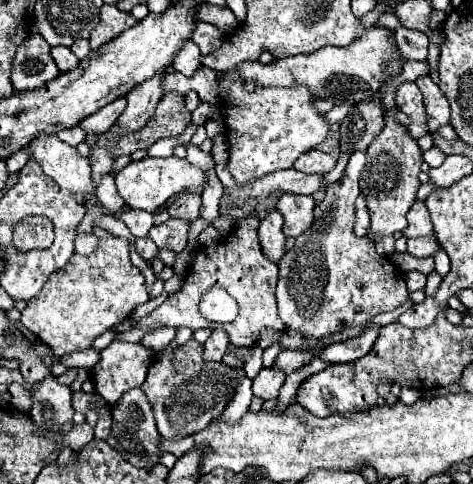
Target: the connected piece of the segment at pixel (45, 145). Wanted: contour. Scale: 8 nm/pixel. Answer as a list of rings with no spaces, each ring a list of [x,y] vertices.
[[[41,134],[39,138],[35,138],[31,144],[29,144],[29,152],[31,152],[31,158],[35,158],[41,166],[43,166],[43,172],[47,176],[51,176],[63,190],[69,190],[71,194],[83,194],[85,200],[87,200],[87,194],[91,198],[97,198],[95,196],[95,190],[93,190],[93,180],[91,180],[91,174],[87,172],[87,158],[79,156],[77,150],[65,142],[61,142],[55,134],[47,136],[47,134]]]

